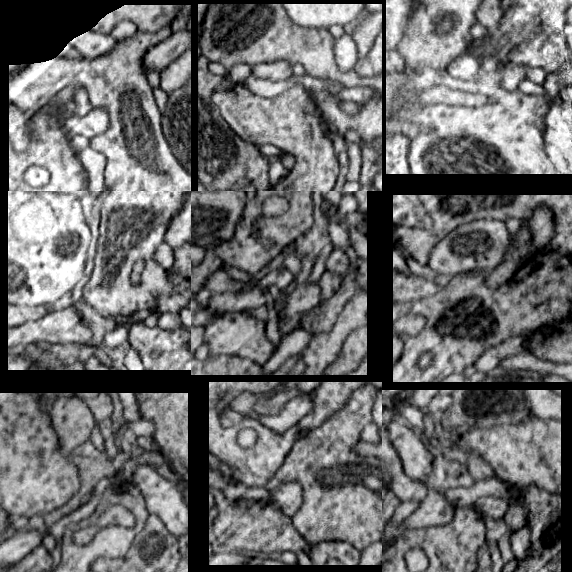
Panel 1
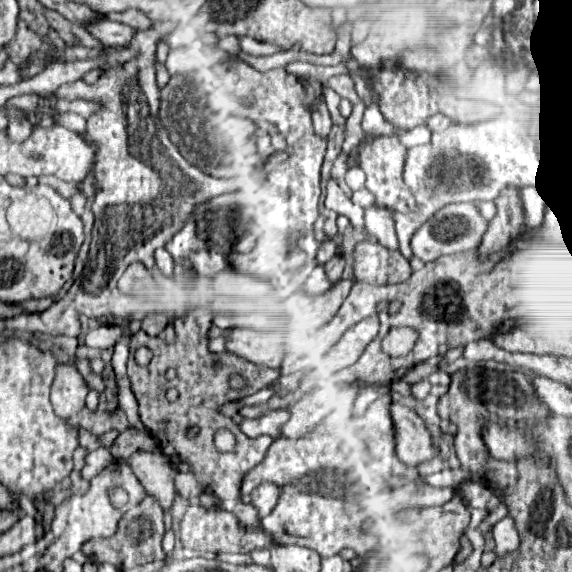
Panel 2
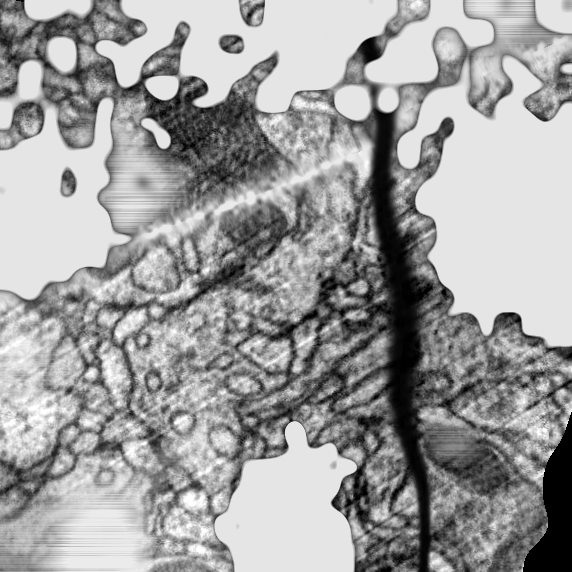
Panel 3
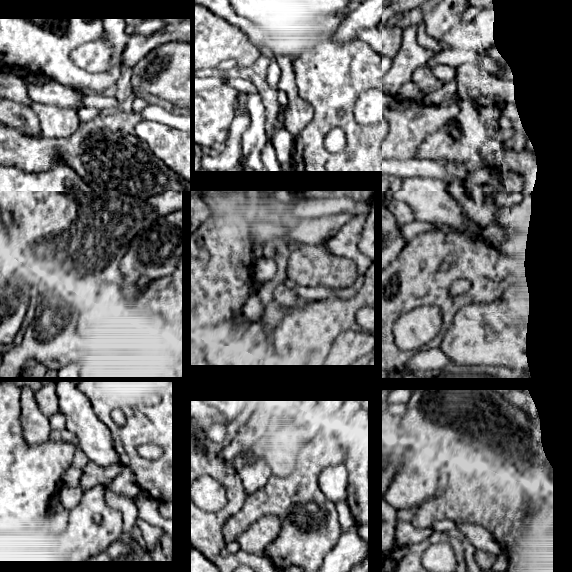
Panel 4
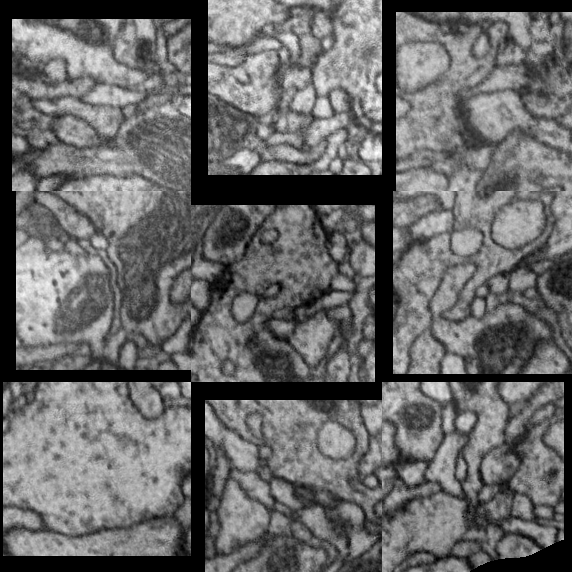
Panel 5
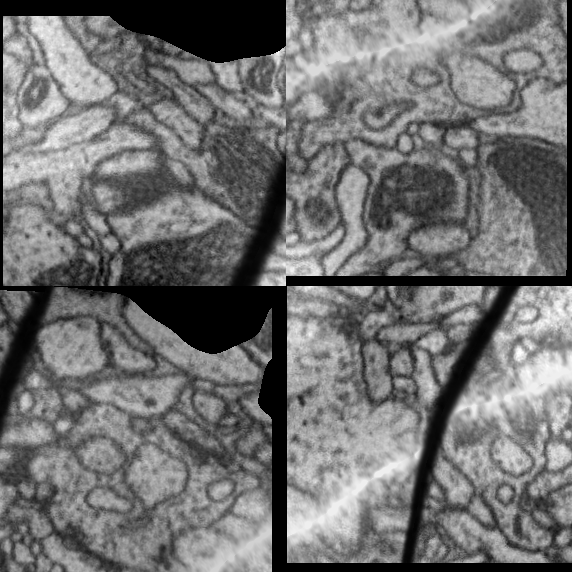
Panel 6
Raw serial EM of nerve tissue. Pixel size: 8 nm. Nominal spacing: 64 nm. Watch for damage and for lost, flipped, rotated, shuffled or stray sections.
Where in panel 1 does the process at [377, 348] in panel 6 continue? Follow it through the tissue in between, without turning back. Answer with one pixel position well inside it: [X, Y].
[73, 423]

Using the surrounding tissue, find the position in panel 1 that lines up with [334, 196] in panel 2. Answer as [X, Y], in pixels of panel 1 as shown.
[323, 206]

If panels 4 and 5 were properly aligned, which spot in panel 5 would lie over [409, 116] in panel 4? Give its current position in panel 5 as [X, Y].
[461, 40]

